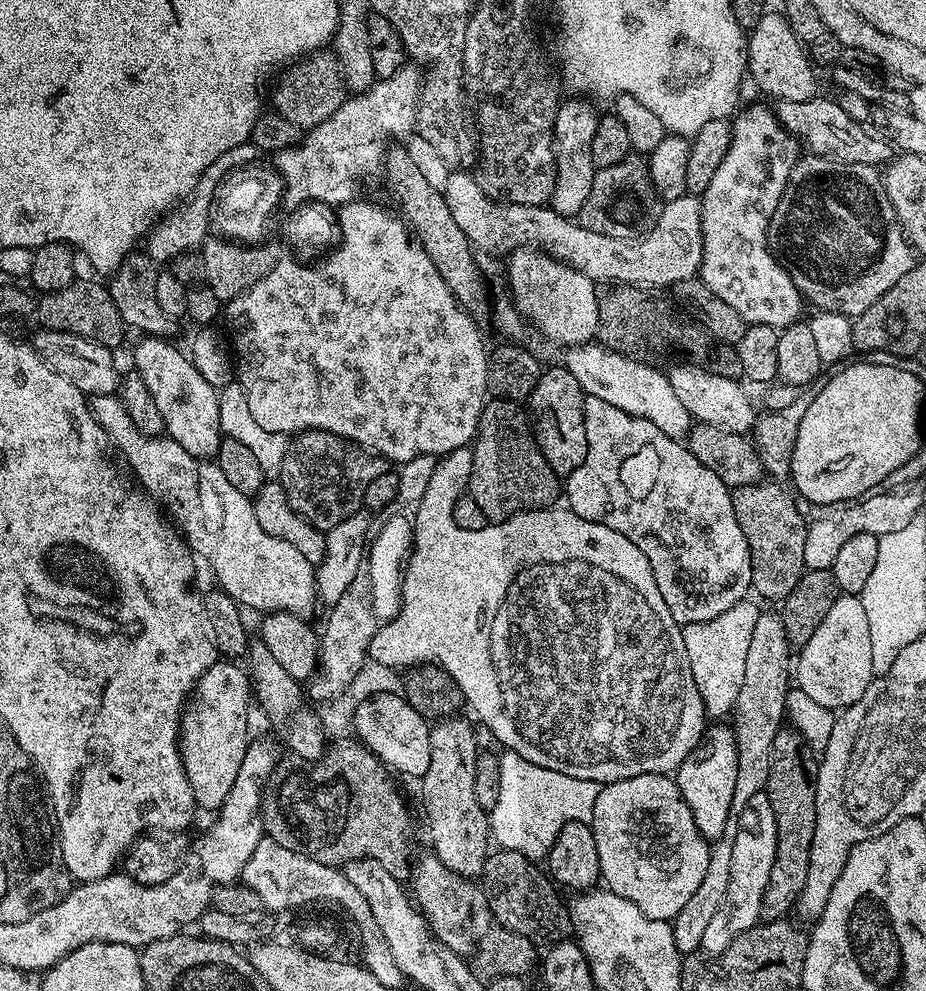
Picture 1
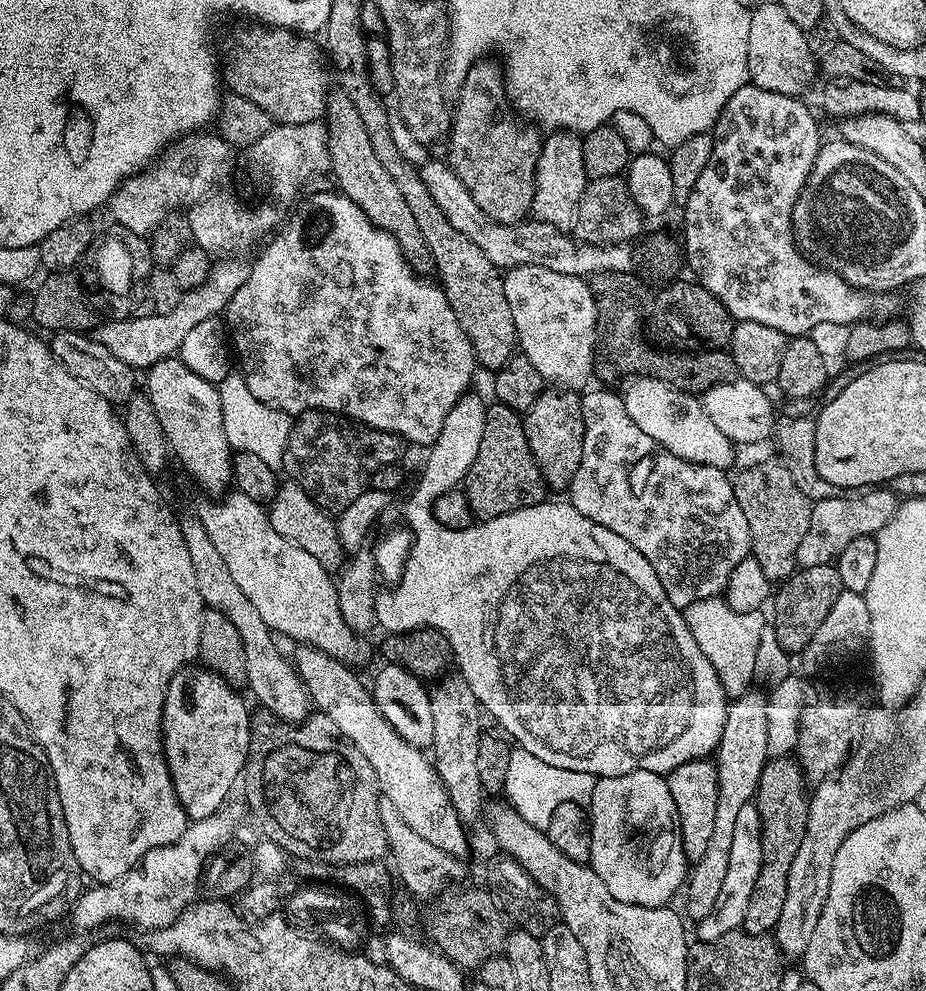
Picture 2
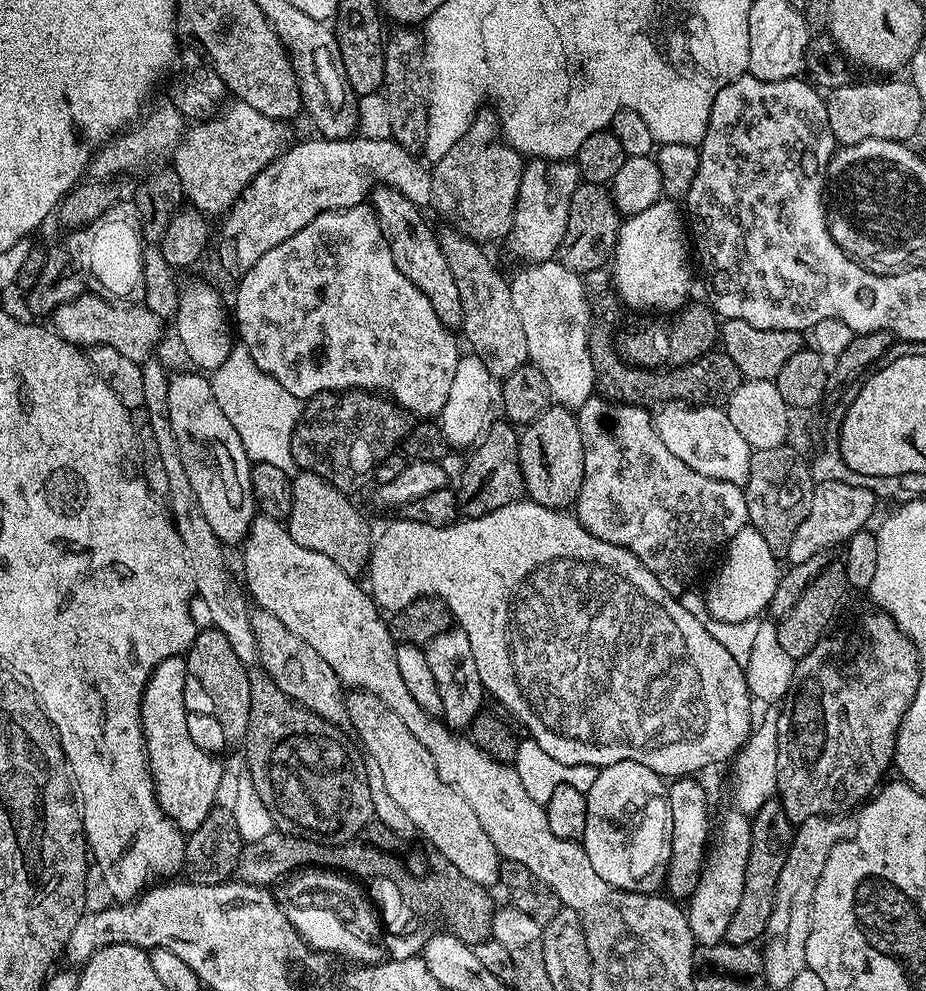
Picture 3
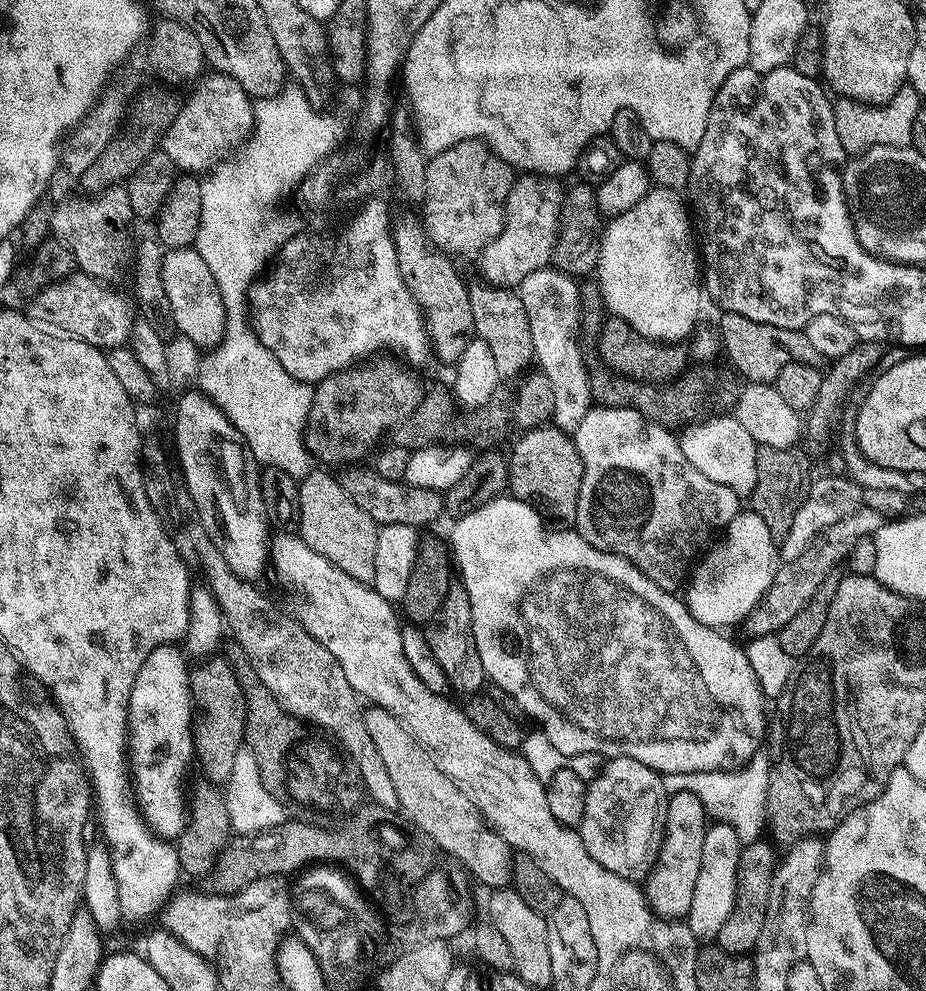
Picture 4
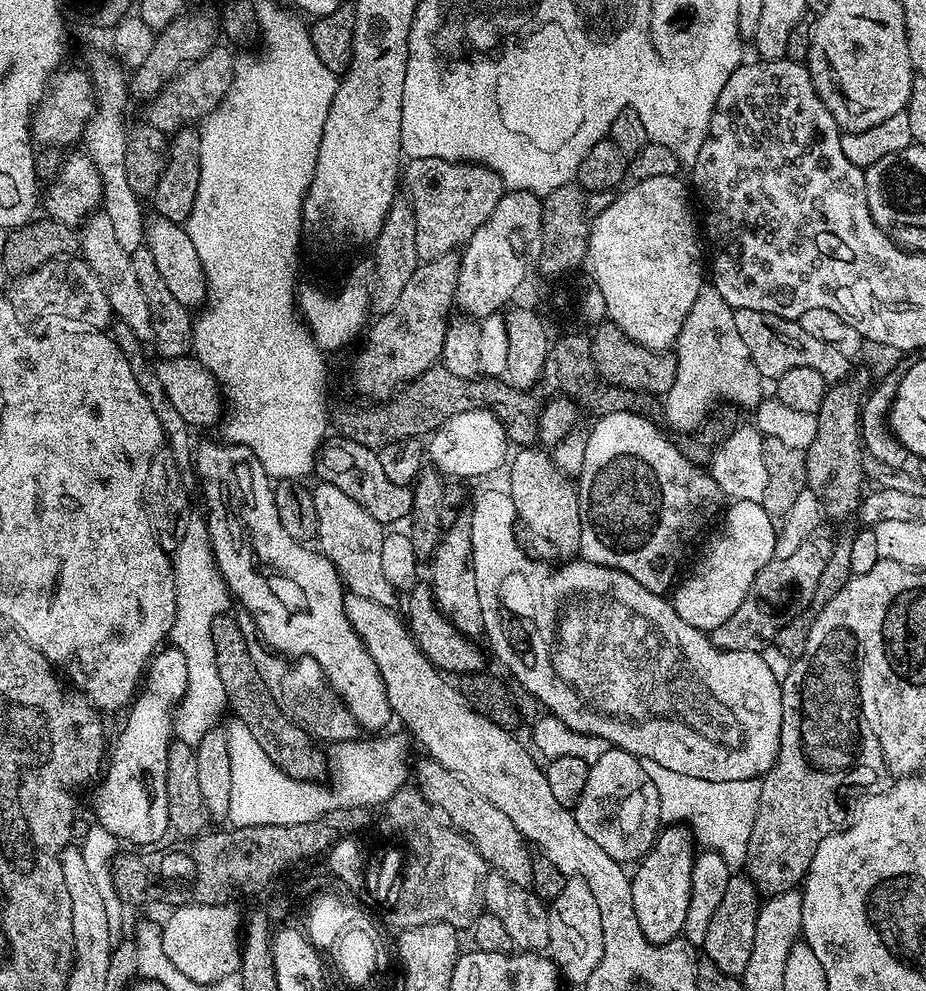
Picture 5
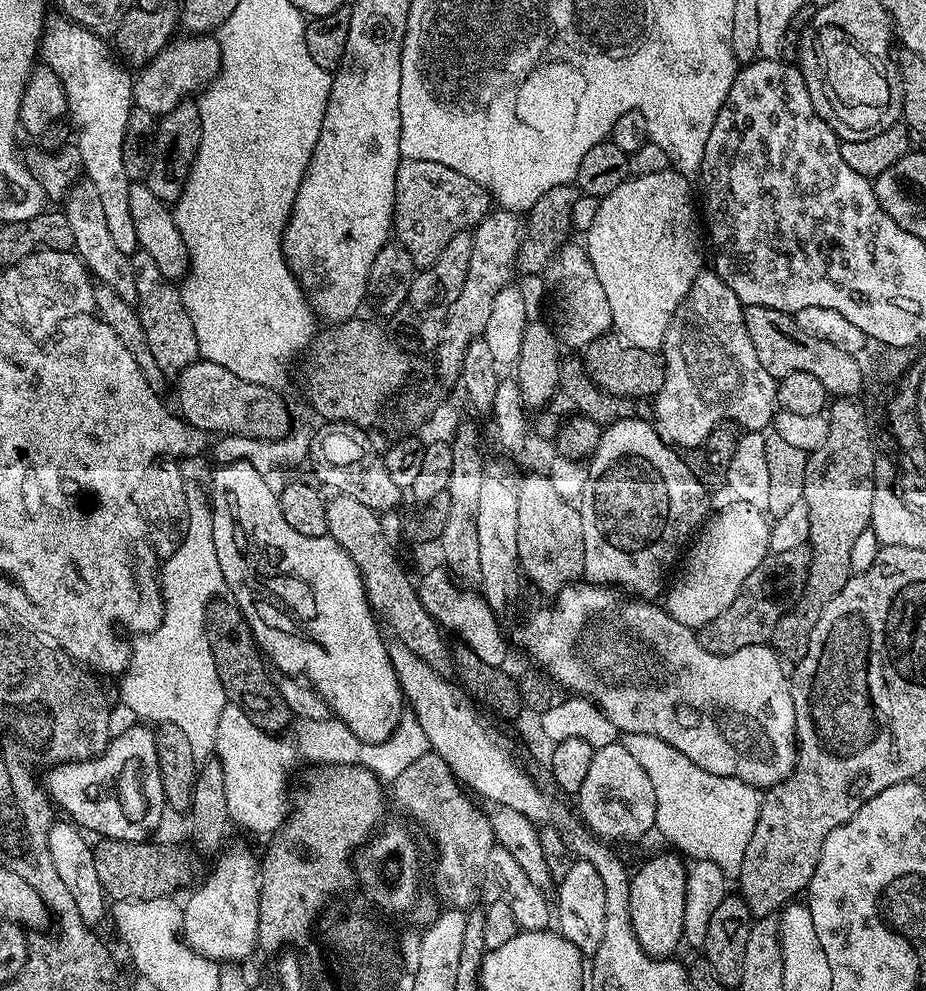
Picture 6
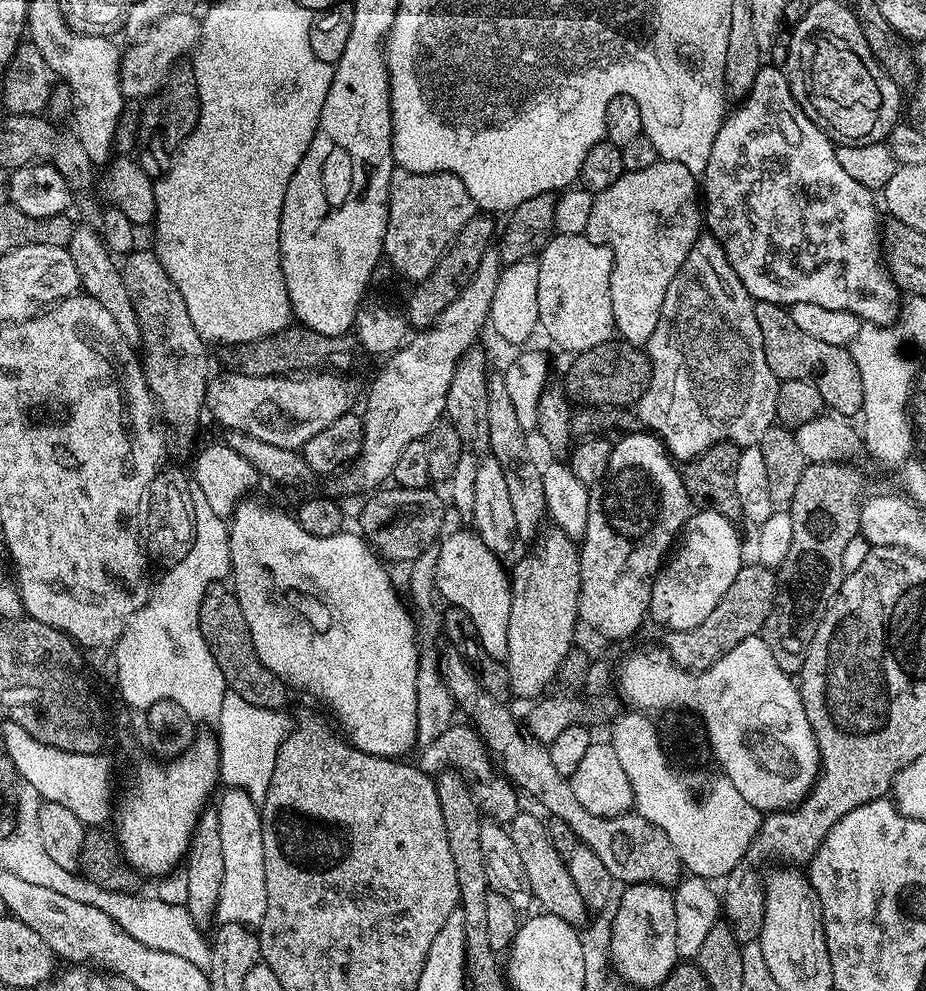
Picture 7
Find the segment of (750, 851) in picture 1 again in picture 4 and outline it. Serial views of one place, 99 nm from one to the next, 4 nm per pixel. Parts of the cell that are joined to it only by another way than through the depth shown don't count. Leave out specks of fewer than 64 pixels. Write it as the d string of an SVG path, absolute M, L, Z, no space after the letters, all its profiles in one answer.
M717 822L707 825L706 838L702 838L702 867L698 869L698 878L694 881L694 894L686 917L688 929L694 933L697 941L715 941L718 930L722 930L726 918L730 918L730 910L734 908L741 847L730 825Z

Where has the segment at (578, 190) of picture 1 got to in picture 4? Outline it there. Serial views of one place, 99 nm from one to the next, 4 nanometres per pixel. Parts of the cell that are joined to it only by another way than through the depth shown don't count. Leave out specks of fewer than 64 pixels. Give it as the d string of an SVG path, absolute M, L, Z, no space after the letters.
M520 174L512 181L512 189L504 203L504 225L498 238L480 251L478 263L485 281L494 288L515 289L534 270L549 267L556 248L558 217L562 203L561 181L546 176Z

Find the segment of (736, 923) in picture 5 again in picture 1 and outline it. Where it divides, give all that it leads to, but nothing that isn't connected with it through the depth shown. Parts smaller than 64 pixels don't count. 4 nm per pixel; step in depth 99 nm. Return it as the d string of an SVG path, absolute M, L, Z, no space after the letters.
M781 726L774 734L774 746L770 750L770 774L767 794L774 810L774 822L778 826L778 846L774 854L774 867L770 870L770 882L766 882L766 894L762 894L761 921L783 920L795 909L798 894L806 886L806 870L810 870L810 842L814 842L816 821L816 769L818 756L800 731L792 726Z

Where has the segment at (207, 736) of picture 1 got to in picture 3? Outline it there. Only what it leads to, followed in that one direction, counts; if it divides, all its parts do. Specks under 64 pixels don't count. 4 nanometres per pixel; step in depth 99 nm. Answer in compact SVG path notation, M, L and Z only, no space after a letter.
M184 656L166 658L150 674L144 687L140 703L140 721L144 731L144 749L148 755L148 769L152 775L152 785L156 791L158 806L171 820L187 834L198 830L206 822L206 814L217 807L216 795L220 792L220 783L224 780L224 768L208 752L196 745L192 732L188 729L188 712L184 709L184 680L189 679L188 666Z

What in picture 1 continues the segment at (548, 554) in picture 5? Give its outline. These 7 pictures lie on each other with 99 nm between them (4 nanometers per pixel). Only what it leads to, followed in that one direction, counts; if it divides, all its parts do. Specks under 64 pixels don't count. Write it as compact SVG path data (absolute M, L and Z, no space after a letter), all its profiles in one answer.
M557 366L545 367L541 371L538 382L526 401L538 446L546 462L550 462L550 466L561 478L567 478L574 470L578 470L578 466L582 466L582 458L586 458L588 443L584 425L584 397L584 392L578 386L578 378L574 378L568 368Z

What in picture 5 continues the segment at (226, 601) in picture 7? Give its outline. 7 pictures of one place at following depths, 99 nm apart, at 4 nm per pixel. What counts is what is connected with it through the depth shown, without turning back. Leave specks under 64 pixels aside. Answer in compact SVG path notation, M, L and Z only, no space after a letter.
M232 614L214 618L210 638L214 638L214 662L218 662L218 674L226 690L231 715L248 727L250 734L258 738L258 746L270 754L270 758L286 775L296 780L319 781L324 772L324 756L316 749L317 741L286 718L282 710L278 710L274 694L266 690L266 682L262 682L262 674L258 674L258 666L254 666L254 658L250 658L249 637L242 634L239 619L235 615L232 617Z

